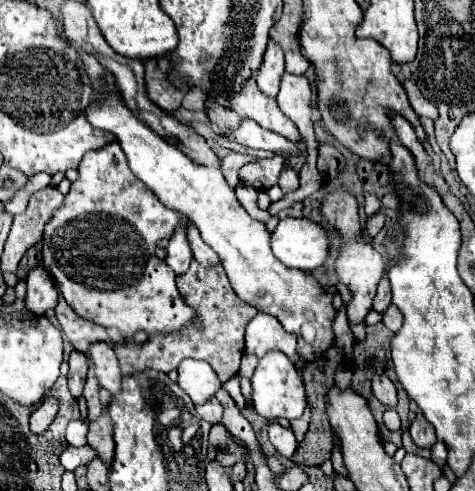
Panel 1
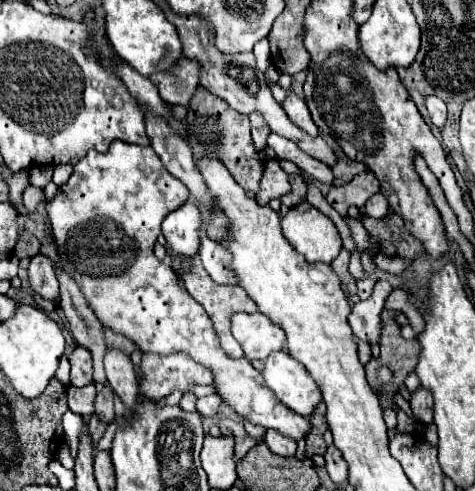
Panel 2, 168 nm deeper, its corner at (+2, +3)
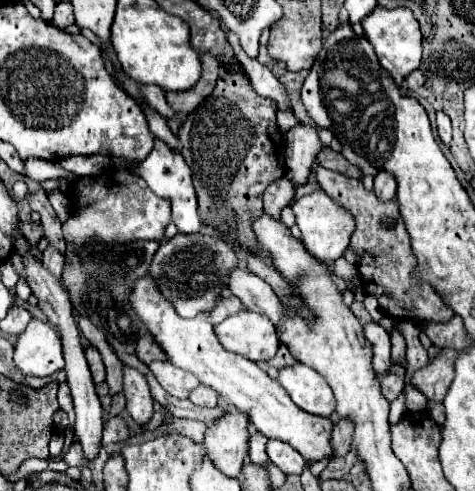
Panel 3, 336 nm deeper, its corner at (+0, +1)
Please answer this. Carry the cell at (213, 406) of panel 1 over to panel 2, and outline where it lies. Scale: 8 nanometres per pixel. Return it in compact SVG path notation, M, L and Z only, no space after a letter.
M212 393L212 395L206 395L206 397L198 399L198 401L196 401L196 409L198 409L198 413L200 413L202 417L212 417L212 415L218 413L220 403L222 403L220 395L218 395L218 393Z

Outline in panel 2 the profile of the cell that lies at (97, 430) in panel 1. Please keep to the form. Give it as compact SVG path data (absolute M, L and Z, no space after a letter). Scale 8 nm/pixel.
M106 385L96 395L96 413L100 413L102 421L106 421L106 423L114 421L114 391L110 389L110 385Z

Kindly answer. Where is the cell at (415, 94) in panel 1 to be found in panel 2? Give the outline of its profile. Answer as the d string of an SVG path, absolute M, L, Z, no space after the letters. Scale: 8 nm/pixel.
M432 95L432 97L426 97L426 107L428 107L428 113L430 113L432 125L442 129L446 125L446 105L444 105L444 101Z

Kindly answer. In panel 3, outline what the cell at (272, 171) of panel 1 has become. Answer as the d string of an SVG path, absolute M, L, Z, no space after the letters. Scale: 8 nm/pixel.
M288 175L276 179L270 183L270 187L264 191L264 213L280 219L280 211L294 201L294 183L290 183Z

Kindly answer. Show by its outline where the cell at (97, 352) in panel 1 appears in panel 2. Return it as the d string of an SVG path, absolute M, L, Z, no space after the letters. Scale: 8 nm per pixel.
M108 349L104 357L104 367L106 367L106 377L112 389L116 391L116 395L122 399L126 407L132 409L132 405L136 405L136 397L140 395L140 389L130 357L118 349Z

